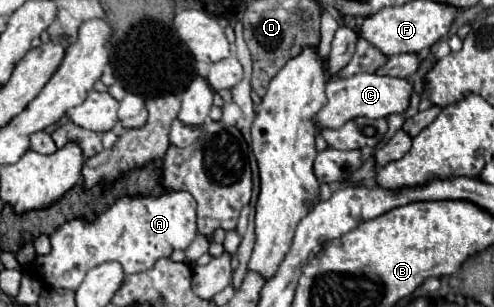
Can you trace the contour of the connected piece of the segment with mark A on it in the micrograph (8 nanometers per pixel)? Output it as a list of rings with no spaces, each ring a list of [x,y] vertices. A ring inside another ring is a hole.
[[[163,191],[159,197],[119,197],[107,211],[99,213],[95,221],[77,217],[65,221],[51,233],[51,253],[39,255],[41,277],[53,289],[75,291],[89,269],[107,261],[117,261],[125,275],[147,271],[157,259],[169,257],[175,249],[189,247],[197,235],[195,209],[197,203],[187,191]]]

